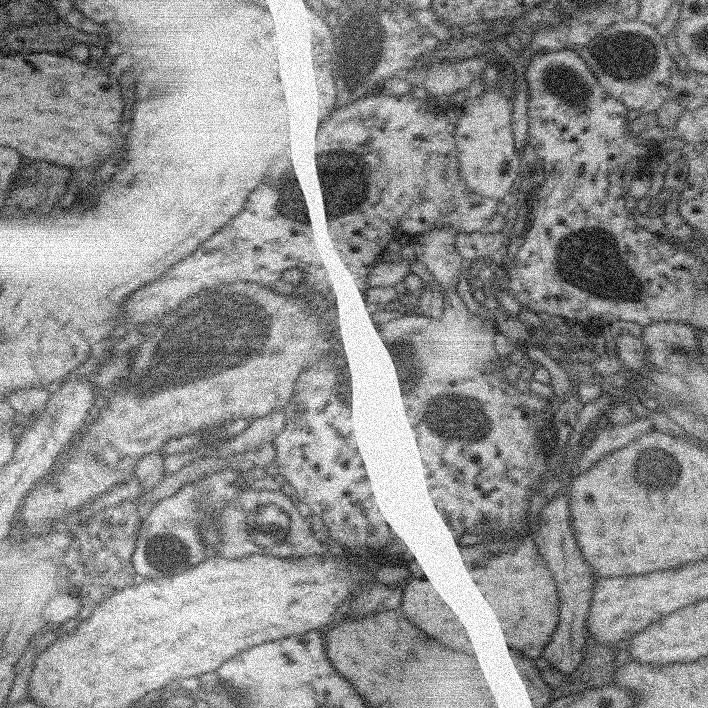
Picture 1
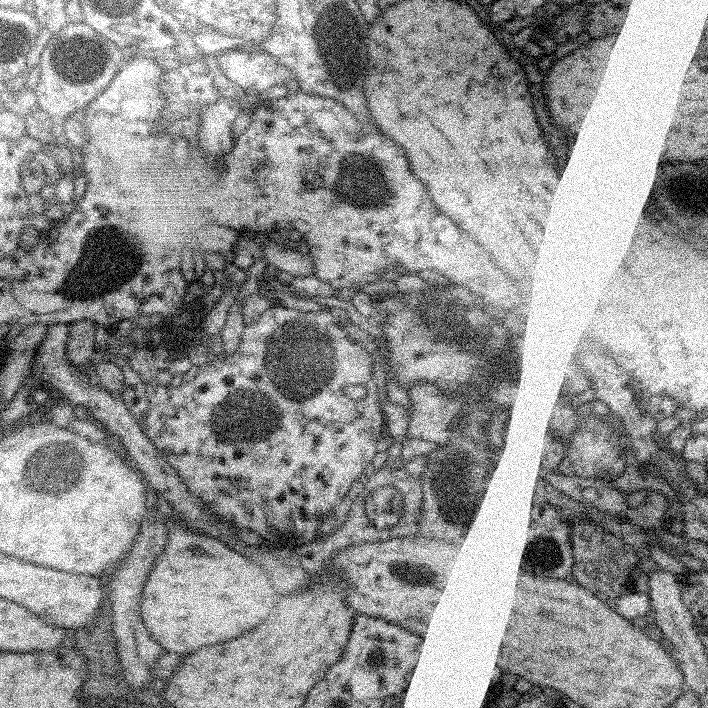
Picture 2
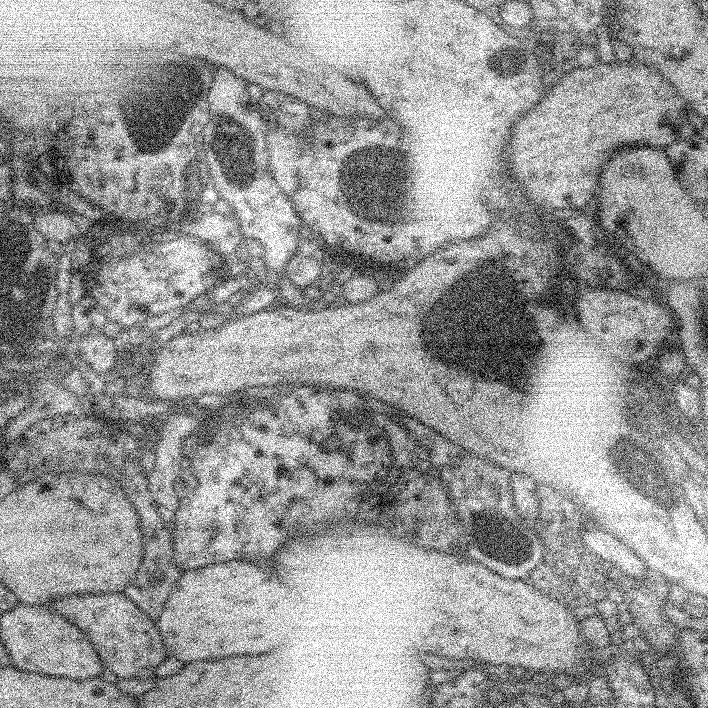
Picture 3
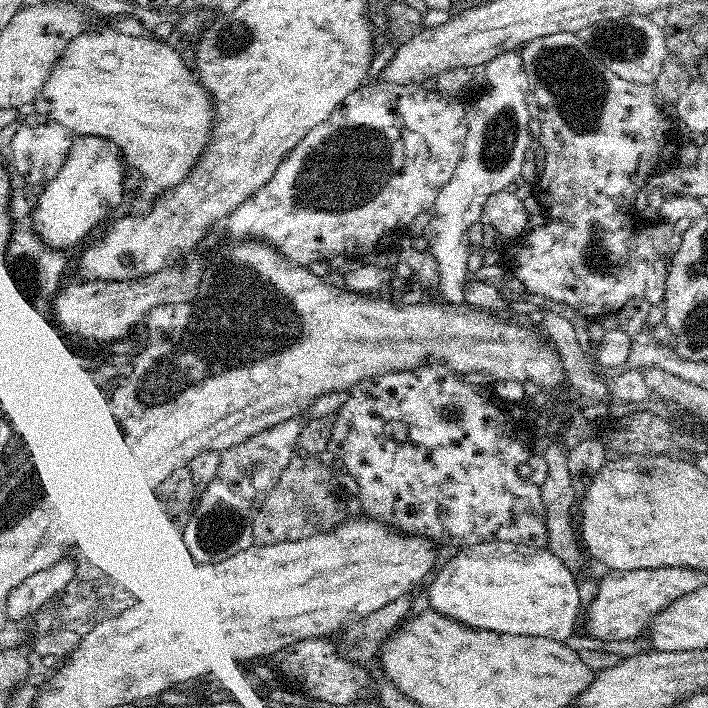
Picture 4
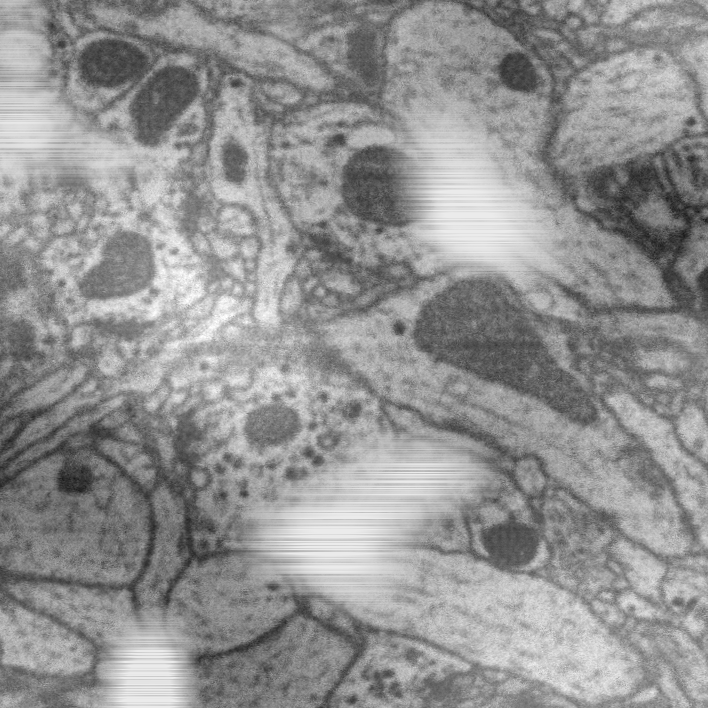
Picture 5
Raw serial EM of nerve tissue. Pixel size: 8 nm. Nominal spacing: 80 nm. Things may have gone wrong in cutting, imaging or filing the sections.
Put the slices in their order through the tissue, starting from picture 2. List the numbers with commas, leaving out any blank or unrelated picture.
2, 1, 5, 4, 3

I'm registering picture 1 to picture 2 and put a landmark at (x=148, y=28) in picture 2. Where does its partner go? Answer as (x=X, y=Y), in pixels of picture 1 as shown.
(x=557, y=29)

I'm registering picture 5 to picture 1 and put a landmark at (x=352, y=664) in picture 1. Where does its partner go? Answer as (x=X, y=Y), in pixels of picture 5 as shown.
(x=338, y=658)

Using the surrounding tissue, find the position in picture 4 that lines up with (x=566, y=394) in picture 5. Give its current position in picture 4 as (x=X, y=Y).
(x=166, y=377)

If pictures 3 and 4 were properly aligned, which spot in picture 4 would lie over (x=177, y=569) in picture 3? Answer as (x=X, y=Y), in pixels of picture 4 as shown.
(x=555, y=552)

